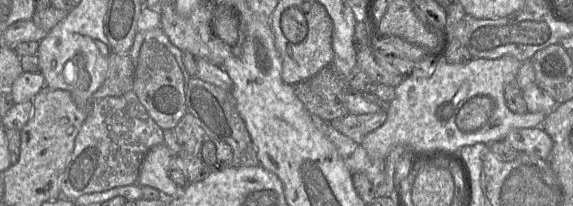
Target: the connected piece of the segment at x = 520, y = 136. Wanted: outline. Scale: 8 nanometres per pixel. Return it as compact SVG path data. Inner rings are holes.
M516 128L502 140L516 151L535 155L547 161L553 147L551 137L541 128Z

